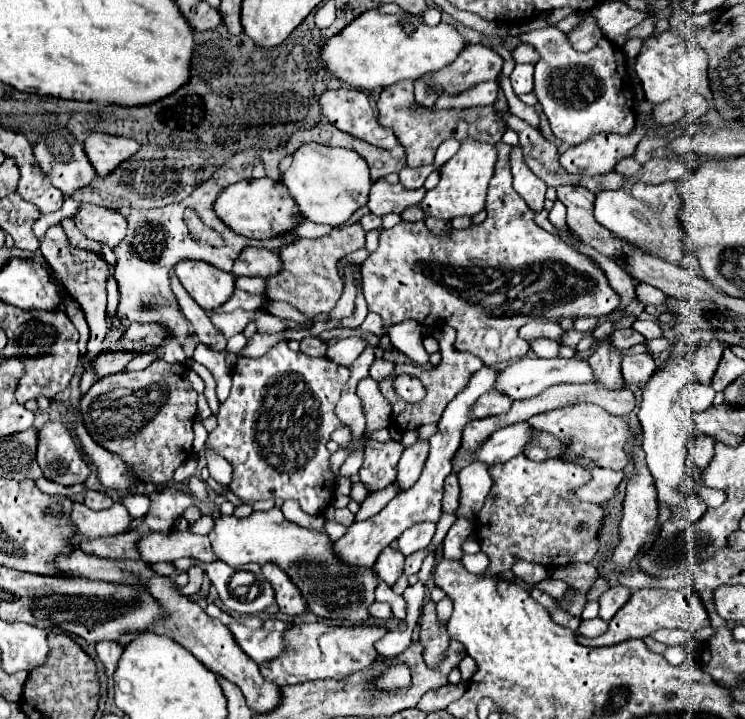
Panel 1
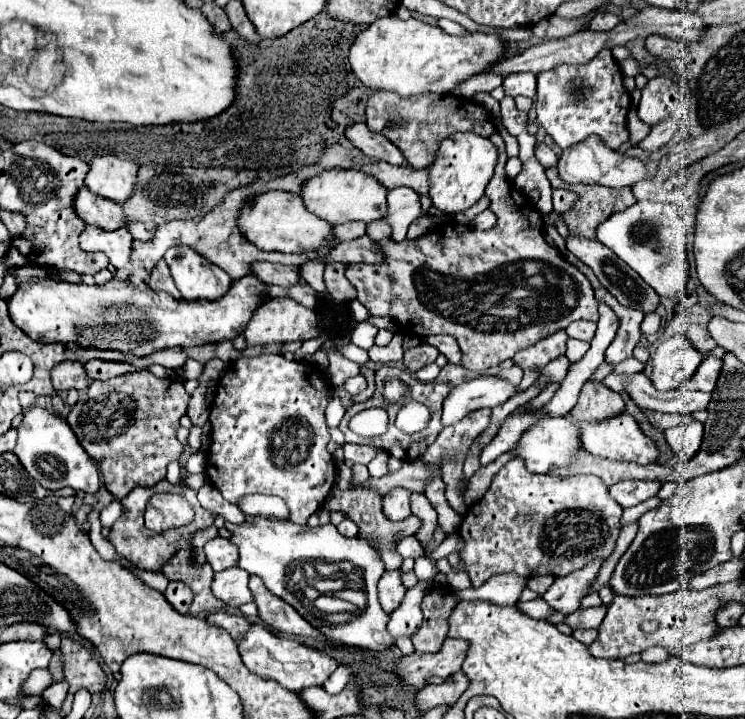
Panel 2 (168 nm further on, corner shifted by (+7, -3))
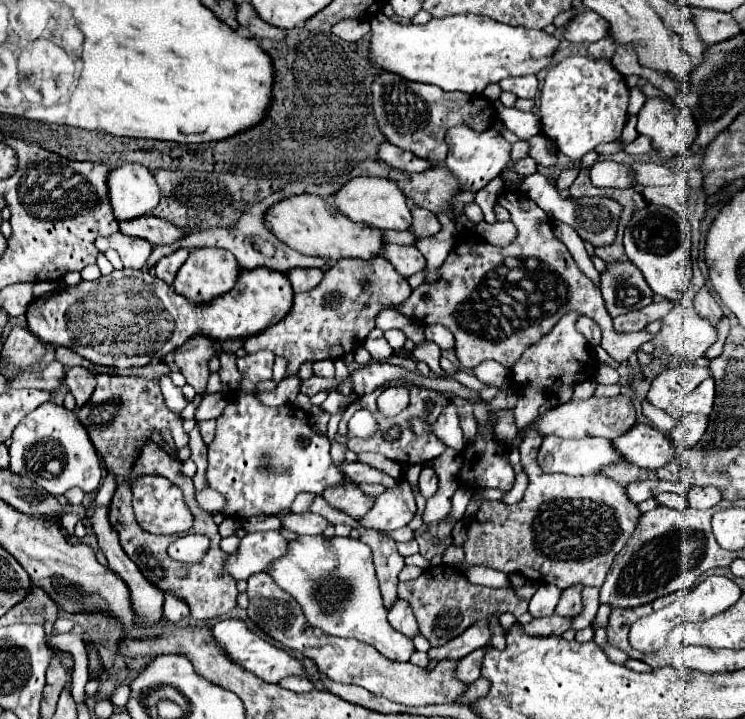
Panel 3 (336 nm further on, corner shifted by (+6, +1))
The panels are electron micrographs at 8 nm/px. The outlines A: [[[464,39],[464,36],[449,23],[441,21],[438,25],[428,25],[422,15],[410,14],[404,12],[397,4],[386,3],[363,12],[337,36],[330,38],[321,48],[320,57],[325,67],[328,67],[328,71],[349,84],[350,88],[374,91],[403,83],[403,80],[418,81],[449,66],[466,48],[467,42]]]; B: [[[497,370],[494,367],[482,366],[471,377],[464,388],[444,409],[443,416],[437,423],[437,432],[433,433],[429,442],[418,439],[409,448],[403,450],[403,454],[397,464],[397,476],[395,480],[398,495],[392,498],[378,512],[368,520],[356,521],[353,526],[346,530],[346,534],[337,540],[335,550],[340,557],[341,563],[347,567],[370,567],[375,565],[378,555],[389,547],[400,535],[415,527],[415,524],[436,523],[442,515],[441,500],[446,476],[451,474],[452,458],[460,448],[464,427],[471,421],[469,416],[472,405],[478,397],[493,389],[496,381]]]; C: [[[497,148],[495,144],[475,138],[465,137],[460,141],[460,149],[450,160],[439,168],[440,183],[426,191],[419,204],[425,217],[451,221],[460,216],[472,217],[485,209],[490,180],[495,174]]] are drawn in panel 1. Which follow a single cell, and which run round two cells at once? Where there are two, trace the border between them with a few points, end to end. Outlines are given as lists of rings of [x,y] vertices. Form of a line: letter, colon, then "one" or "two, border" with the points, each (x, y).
A: one
B: two, border (429, 442), (427, 458), (413, 486), (407, 490), (399, 491)
C: one

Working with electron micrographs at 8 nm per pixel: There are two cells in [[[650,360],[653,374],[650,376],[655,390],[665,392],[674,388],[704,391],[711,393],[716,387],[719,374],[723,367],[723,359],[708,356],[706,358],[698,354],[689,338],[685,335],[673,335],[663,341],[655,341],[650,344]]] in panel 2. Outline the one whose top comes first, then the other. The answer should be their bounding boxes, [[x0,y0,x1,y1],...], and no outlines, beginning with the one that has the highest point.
[[649,335,704,392],[680,356,723,394]]

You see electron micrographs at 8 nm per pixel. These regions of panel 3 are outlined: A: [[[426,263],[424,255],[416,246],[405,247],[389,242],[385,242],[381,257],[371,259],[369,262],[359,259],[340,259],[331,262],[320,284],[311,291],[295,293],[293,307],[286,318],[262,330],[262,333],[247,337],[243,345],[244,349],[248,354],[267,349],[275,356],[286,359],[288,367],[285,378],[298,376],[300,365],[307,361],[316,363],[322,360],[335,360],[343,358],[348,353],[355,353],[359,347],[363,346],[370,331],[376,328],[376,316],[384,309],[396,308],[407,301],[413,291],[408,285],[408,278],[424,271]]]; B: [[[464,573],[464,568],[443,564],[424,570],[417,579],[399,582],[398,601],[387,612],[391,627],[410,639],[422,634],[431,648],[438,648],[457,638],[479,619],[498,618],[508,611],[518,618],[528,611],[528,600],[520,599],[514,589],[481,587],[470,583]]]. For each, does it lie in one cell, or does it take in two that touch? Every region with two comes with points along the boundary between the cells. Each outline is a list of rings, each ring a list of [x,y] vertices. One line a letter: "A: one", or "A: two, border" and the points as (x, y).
A: two, border (381, 256), (394, 267), (407, 280)
B: two, border (398, 598), (402, 598), (411, 608), (420, 633)

